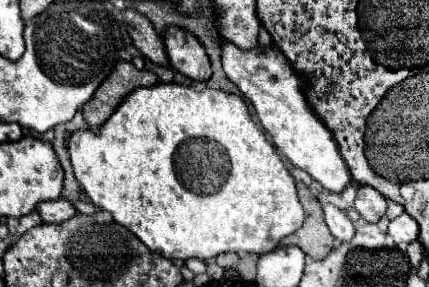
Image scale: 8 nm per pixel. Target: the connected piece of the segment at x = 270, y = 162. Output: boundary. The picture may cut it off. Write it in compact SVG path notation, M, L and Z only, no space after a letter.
M156 83L152 87L138 87L132 93L128 93L128 97L124 97L124 101L110 115L110 119L106 123L102 123L96 131L94 129L74 131L70 137L68 149L70 149L70 159L72 159L74 173L76 173L76 181L82 185L82 189L90 197L90 201L98 209L112 213L114 221L118 221L128 231L132 231L152 253L166 255L168 259L184 261L190 257L198 257L202 261L208 261L226 251L234 251L234 253L244 251L244 253L262 255L262 253L276 249L282 237L292 235L304 223L304 211L296 197L294 179L288 173L288 169L284 167L282 159L278 157L274 145L268 143L266 135L250 119L248 107L240 95L232 95L232 93L224 93L224 91L216 91L216 89L196 91L194 87L180 85L180 83Z

